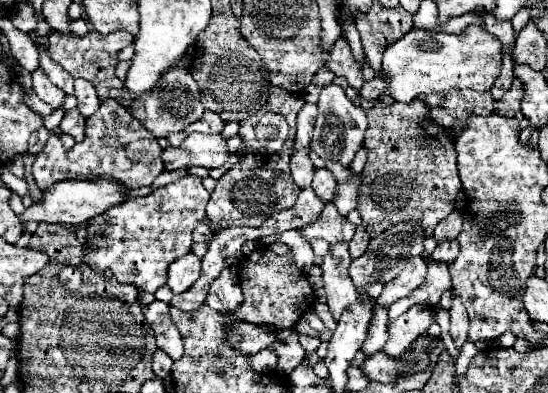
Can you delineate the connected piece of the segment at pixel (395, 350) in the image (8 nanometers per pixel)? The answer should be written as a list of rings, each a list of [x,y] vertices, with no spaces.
[[[417,303],[409,307],[403,315],[389,323],[389,341],[385,345],[385,353],[391,357],[399,357],[421,333],[435,323],[435,309],[431,305]]]

